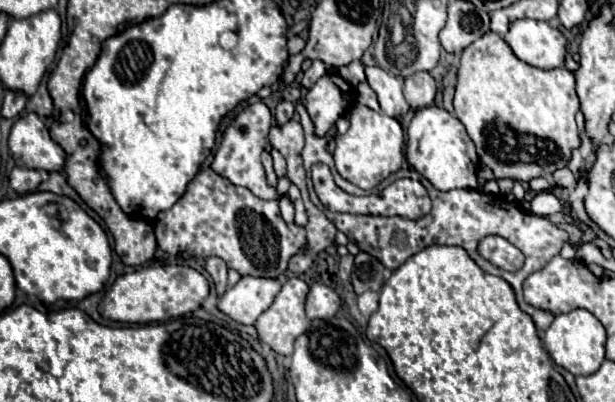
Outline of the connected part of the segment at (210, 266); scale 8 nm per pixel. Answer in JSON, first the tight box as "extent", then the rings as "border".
{"extent":[205,258,227,296],"border":[[[207,258],[207,264],[205,264],[205,270],[211,274],[213,282],[215,282],[215,288],[219,292],[219,296],[225,292],[227,288],[227,266],[221,258]]]}

